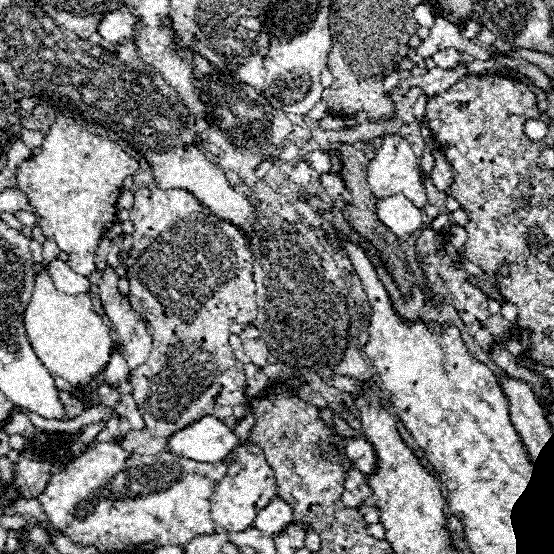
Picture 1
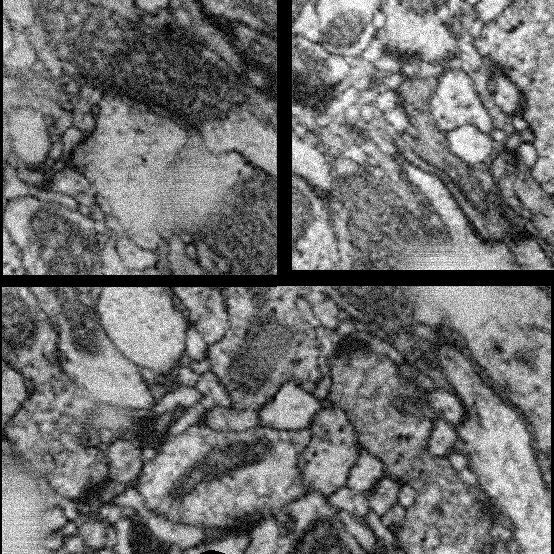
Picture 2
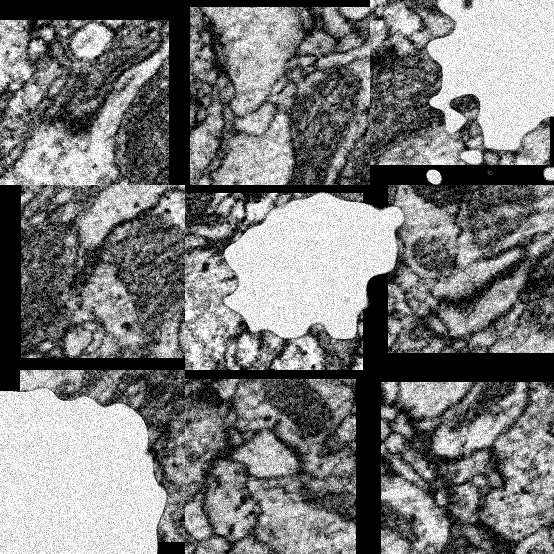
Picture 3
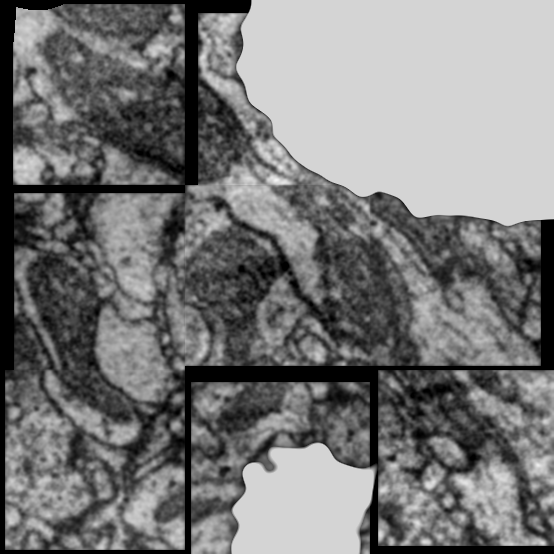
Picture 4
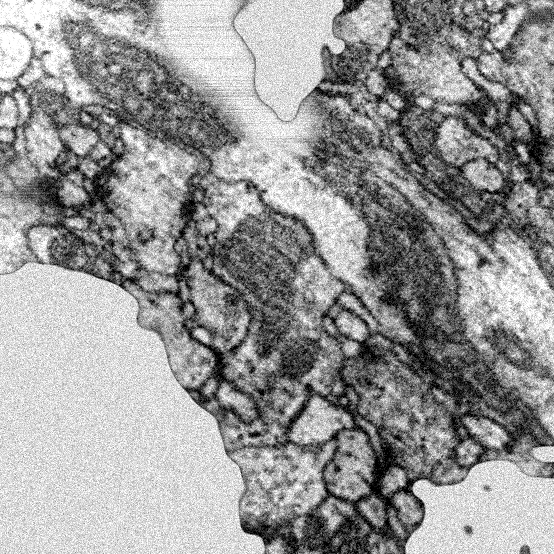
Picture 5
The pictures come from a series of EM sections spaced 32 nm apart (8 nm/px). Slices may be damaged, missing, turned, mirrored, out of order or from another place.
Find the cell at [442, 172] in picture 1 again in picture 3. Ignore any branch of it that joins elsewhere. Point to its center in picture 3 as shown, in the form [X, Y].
[248, 350]

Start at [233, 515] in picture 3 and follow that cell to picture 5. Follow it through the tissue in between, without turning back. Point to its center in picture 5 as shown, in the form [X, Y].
[351, 475]

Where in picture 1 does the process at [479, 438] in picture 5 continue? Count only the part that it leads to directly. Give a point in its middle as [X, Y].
[360, 451]

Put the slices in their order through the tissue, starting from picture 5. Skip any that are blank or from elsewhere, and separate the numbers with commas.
5, 4, 3, 2, 1

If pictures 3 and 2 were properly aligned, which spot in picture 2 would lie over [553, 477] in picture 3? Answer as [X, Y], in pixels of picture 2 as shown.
[34, 437]

